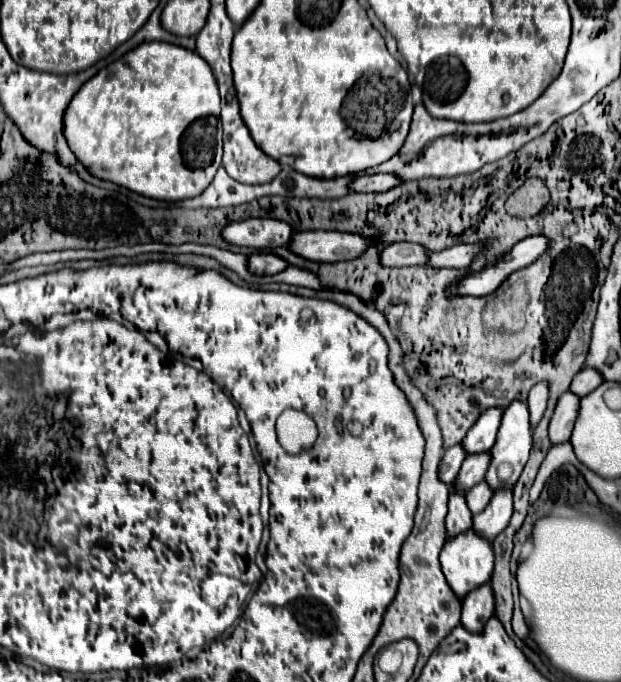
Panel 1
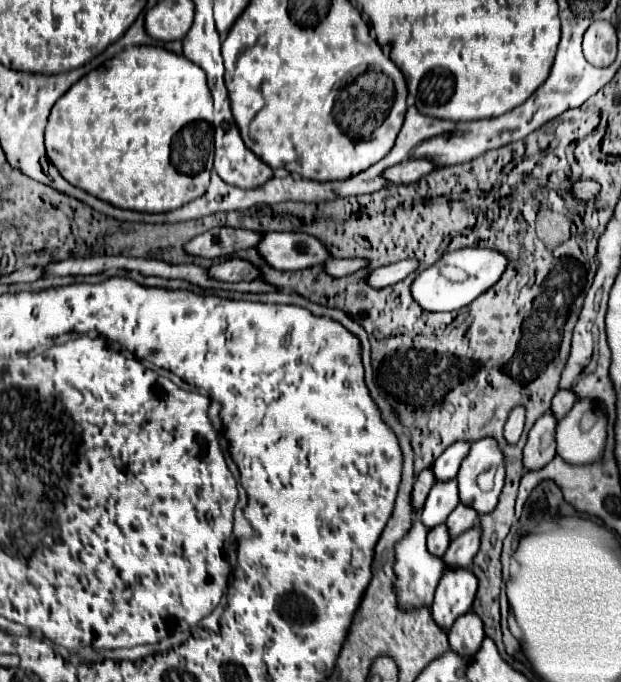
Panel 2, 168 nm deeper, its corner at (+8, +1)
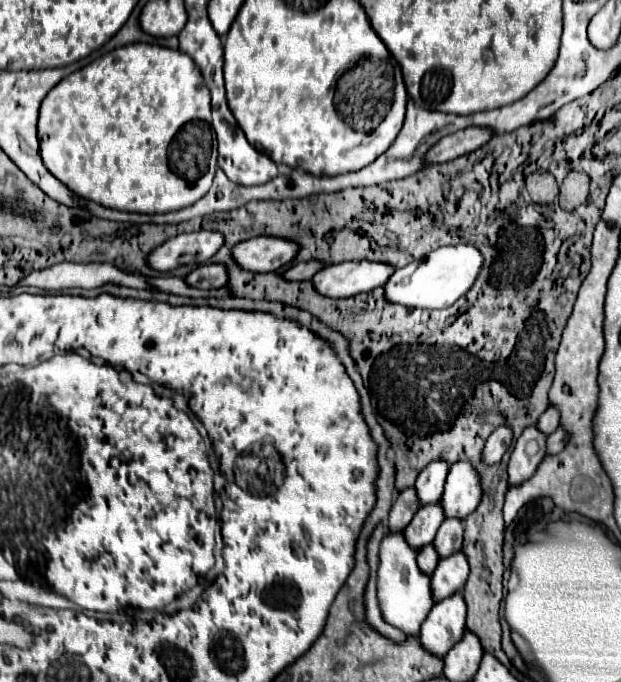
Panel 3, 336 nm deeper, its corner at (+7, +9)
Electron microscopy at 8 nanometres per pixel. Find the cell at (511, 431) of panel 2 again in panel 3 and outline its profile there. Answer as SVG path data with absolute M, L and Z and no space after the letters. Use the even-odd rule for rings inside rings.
M502 425L502 427L496 427L496 431L488 437L486 441L486 447L484 447L484 461L488 465L492 463L498 463L502 459L502 455L508 451L510 443L512 443L512 429L508 425Z

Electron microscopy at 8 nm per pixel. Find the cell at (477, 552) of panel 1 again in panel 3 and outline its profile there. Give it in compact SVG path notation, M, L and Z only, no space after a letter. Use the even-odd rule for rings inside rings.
M456 591L450 599L438 601L420 629L422 647L430 653L444 657L450 647L460 641L464 633L466 603L462 601L462 591Z

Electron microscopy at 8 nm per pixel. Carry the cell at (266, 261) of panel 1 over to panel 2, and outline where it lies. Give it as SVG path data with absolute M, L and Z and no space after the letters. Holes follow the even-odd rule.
M227 259L223 263L211 265L209 269L209 277L217 279L217 281L229 281L229 283L237 283L237 281L253 281L257 279L259 271L257 267L253 267L249 261L243 259Z

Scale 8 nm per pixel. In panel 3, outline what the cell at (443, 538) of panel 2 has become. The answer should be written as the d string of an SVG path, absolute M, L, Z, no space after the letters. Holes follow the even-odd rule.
M428 543L428 545L422 547L420 553L418 553L418 567L420 567L422 571L426 571L428 575L432 575L436 563L438 563L438 553L434 551L434 545Z

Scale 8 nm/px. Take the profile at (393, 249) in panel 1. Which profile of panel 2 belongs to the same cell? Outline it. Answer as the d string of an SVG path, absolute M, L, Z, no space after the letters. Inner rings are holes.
M331 257L331 259L327 259L327 263L323 263L323 271L331 277L353 275L361 267L365 267L365 263L361 263L361 259L333 259Z

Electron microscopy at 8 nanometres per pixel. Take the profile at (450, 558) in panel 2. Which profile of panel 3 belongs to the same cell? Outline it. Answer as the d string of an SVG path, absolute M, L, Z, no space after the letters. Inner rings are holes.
M456 551L454 555L448 555L446 559L440 559L434 575L432 575L432 591L434 601L446 599L452 593L460 591L468 577L468 559L462 551Z

